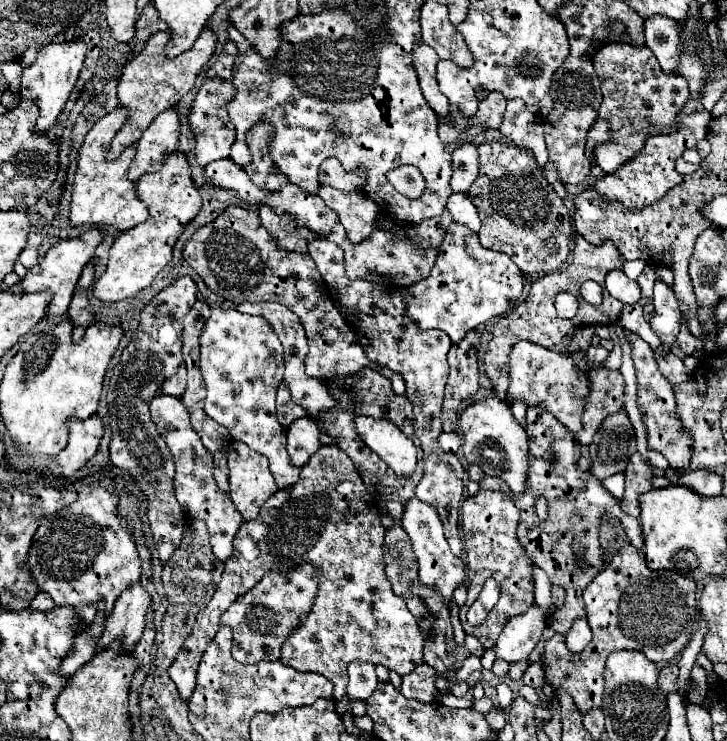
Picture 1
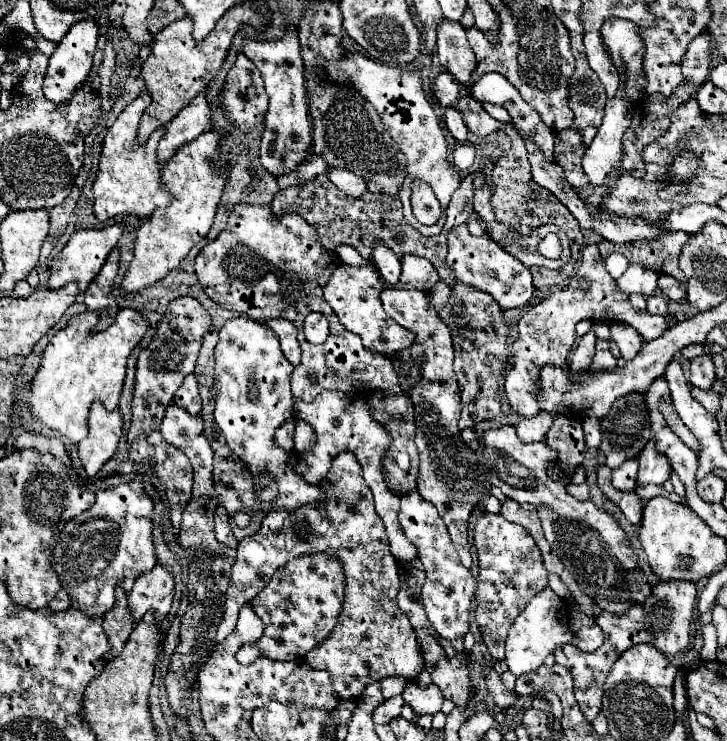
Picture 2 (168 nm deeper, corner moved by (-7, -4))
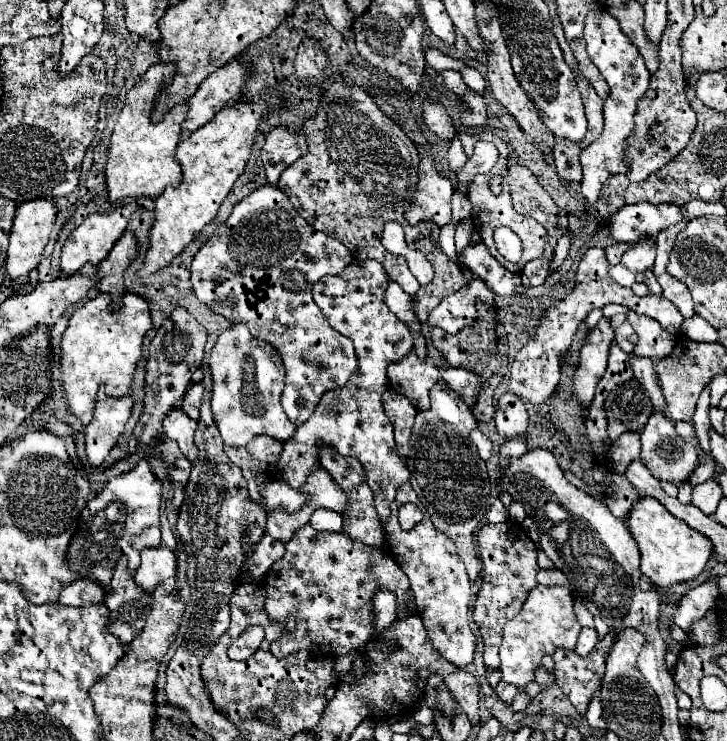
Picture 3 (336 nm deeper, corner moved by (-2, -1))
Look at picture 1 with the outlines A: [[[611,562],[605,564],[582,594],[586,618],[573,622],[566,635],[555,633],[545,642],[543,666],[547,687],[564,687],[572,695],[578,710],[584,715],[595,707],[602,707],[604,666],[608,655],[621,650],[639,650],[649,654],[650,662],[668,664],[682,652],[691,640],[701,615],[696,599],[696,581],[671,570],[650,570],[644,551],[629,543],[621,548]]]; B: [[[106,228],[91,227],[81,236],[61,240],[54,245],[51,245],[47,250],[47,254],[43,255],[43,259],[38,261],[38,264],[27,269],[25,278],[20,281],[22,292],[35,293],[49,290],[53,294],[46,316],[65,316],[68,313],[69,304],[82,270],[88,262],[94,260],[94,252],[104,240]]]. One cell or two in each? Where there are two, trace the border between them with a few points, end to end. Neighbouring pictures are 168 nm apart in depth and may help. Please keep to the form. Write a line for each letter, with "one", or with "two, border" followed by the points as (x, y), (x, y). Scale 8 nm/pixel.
A: two, border (586, 618), (591, 629), (591, 639), (581, 651), (571, 651), (565, 644), (565, 635)
B: one

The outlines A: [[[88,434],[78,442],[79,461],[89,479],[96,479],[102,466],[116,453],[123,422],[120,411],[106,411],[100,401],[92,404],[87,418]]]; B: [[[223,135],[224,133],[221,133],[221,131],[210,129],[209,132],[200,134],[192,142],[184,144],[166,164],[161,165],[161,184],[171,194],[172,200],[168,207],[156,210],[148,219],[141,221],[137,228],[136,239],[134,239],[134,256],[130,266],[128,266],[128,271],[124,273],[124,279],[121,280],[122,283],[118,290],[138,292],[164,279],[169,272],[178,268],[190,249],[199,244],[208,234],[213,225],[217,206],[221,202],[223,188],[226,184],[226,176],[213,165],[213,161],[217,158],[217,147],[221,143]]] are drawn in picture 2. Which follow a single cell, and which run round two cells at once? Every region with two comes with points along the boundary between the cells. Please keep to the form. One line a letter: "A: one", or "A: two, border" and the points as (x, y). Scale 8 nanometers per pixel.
A: one
B: one

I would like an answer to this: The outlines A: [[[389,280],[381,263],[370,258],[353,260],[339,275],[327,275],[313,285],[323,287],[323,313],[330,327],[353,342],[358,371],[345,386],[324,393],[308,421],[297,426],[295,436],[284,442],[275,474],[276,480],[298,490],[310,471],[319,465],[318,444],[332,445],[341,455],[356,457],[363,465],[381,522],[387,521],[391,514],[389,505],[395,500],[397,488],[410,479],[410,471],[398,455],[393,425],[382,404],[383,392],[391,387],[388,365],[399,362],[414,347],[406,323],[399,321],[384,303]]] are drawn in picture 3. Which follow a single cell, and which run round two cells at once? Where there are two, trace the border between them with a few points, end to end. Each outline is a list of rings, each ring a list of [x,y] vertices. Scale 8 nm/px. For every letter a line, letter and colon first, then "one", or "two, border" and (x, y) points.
A: one

